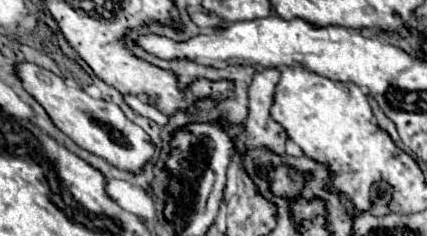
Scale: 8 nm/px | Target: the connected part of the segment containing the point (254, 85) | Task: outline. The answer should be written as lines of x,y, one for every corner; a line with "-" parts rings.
259,68
249,86
249,116
245,120
245,148
269,148
275,154
285,154
287,134
281,124
277,124
269,108
273,104
273,90
279,82
277,68

